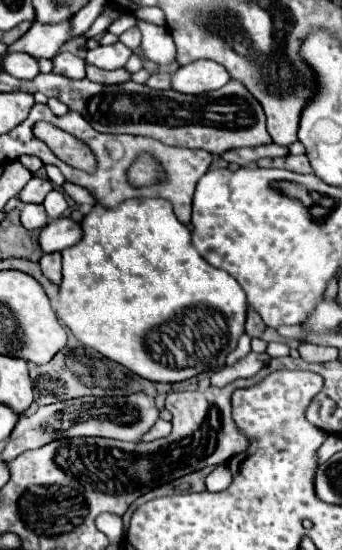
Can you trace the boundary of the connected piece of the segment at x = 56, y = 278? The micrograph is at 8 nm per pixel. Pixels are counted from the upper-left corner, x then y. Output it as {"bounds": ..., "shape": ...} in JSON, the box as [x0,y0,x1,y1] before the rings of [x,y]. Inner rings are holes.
{"bounds":[39,254,61,284],"shape":[[[45,254],[39,260],[39,266],[41,266],[43,276],[49,278],[49,282],[53,282],[53,284],[61,282],[61,254],[51,254],[51,256]]]}

